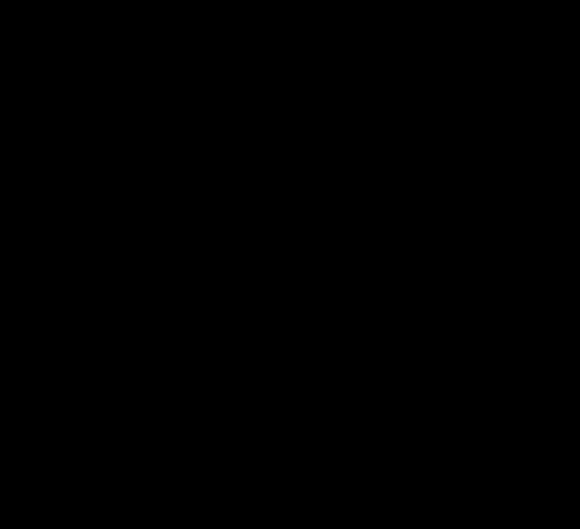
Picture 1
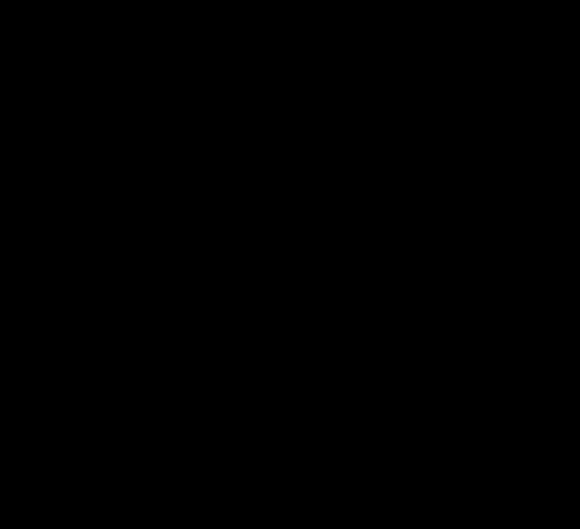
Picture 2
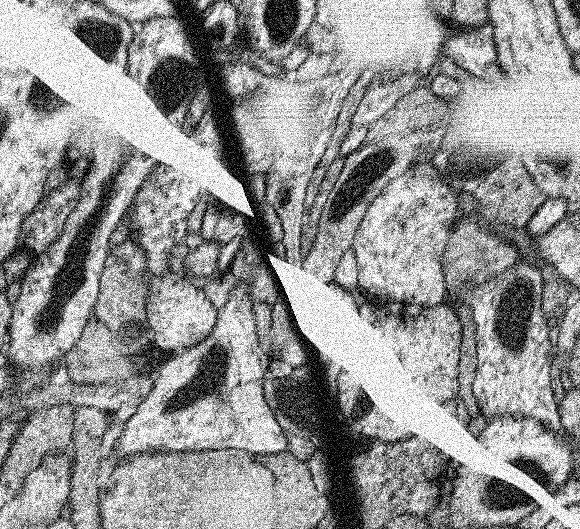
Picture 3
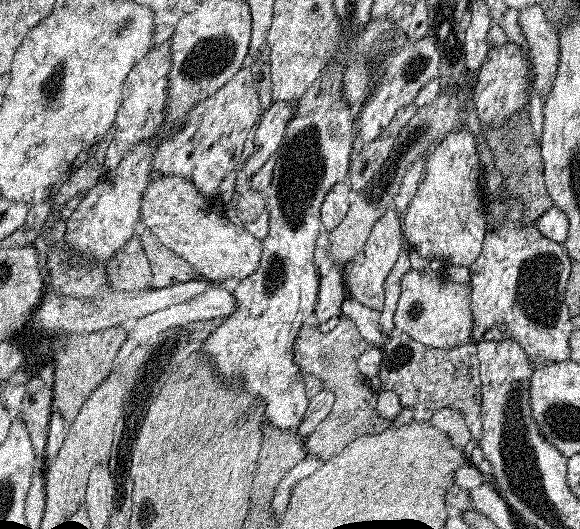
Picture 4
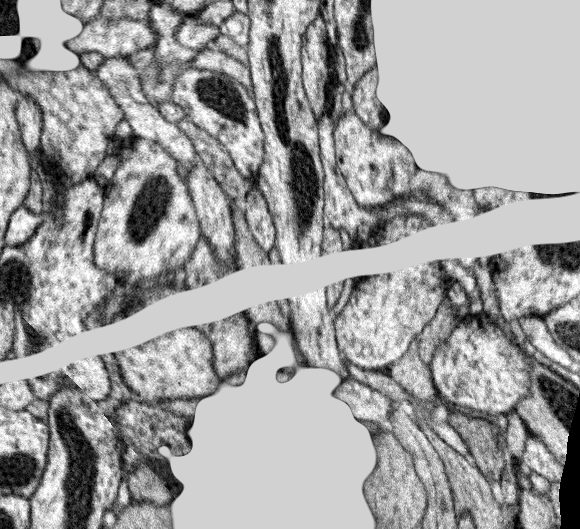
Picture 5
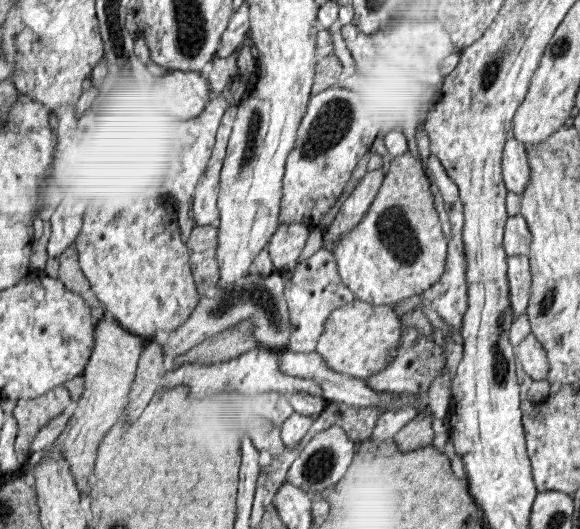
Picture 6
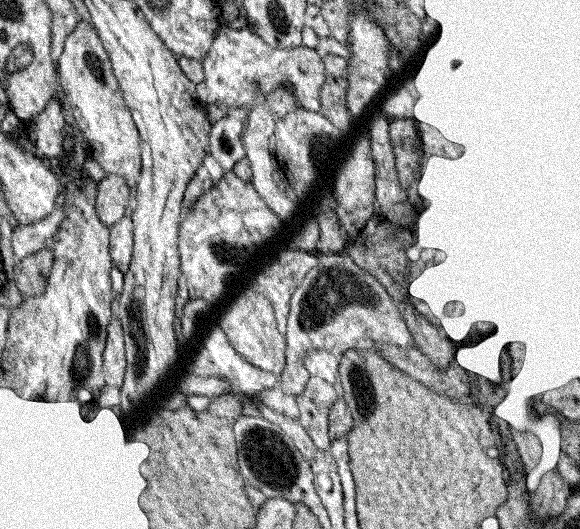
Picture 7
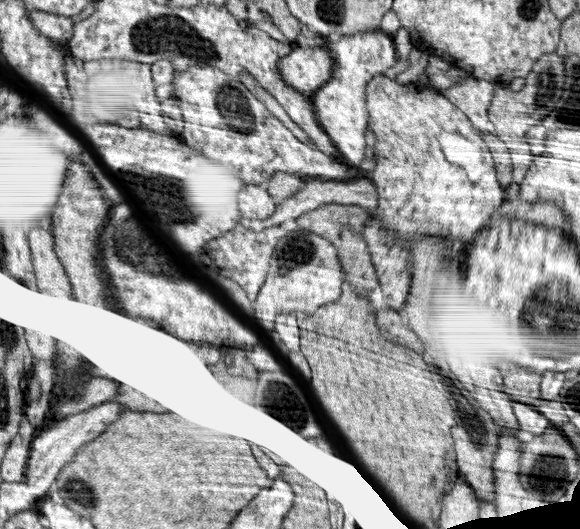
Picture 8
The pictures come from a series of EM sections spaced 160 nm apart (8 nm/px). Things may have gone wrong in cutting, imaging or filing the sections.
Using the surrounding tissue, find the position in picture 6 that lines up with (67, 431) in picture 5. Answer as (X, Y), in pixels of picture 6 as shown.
(501, 411)

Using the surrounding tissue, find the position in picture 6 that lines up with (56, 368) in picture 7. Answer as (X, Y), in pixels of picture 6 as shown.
(579, 359)

